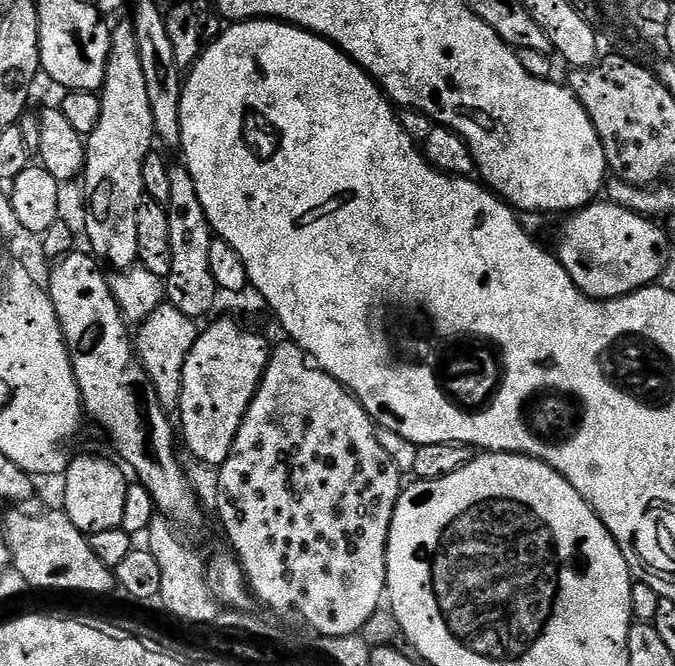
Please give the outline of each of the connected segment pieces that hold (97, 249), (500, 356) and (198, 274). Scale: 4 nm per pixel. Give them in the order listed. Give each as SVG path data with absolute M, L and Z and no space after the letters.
M124 22L113 27L111 34L106 78L99 93L102 114L98 126L86 138L82 181L88 195L88 213L84 216L84 228L88 231L87 247L105 265L113 264L113 269L123 270L137 263L138 206L146 199L142 162L146 162L148 153L153 151L156 131L134 26Z
M460 330L460 336L452 336L452 340L444 344L440 360L436 360L436 384L440 384L440 396L444 396L444 401L452 404L452 408L464 404L468 416L476 416L480 404L492 404L492 400L500 397L500 376L504 376L504 372L508 372L504 344L475 330Z
M176 162L168 169L170 174L170 202L167 204L170 218L170 274L166 278L166 300L182 314L201 318L216 304L218 289L214 274L210 274L210 242L214 239L211 224L202 210L194 178L183 163Z

